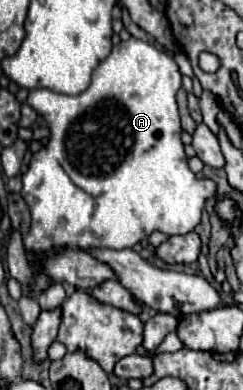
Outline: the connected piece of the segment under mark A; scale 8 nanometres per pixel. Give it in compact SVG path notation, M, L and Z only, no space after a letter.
M131 36L127 42L113 46L111 54L99 62L93 70L91 86L85 92L77 96L59 94L47 88L29 92L27 104L45 118L50 130L48 143L33 154L29 170L23 174L21 190L31 210L31 228L23 236L25 250L35 254L29 262L33 270L31 298L39 298L41 292L53 284L51 278L39 270L39 258L51 254L51 250L59 250L59 246L71 246L73 250L123 250L133 248L155 230L169 236L189 234L201 222L205 202L215 198L217 184L210 179L197 178L189 168L175 100L179 88L181 72L177 62L157 46Z

